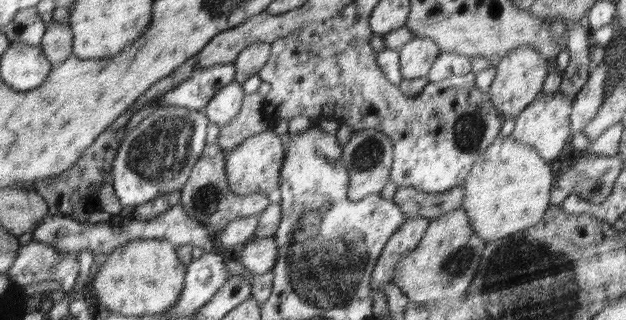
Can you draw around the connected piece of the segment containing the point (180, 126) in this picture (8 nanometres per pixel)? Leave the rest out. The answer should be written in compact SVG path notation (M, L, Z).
M178 105L178 107L156 108L132 132L125 135L114 155L111 166L112 185L116 197L123 207L139 206L160 197L160 195L181 190L192 171L192 167L194 167L194 163L202 155L208 126L208 117L202 110L192 111L192 109Z

